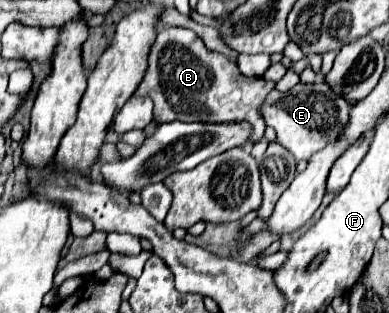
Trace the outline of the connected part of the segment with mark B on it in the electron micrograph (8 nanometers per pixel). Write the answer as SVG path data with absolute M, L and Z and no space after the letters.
M167 27L157 35L157 41L149 53L149 69L137 87L135 95L149 95L155 103L153 121L157 125L183 121L183 123L249 123L251 135L249 145L263 139L265 123L259 119L259 103L267 97L267 91L275 87L267 79L247 79L239 75L235 61L219 51L211 51L203 41L189 29Z

